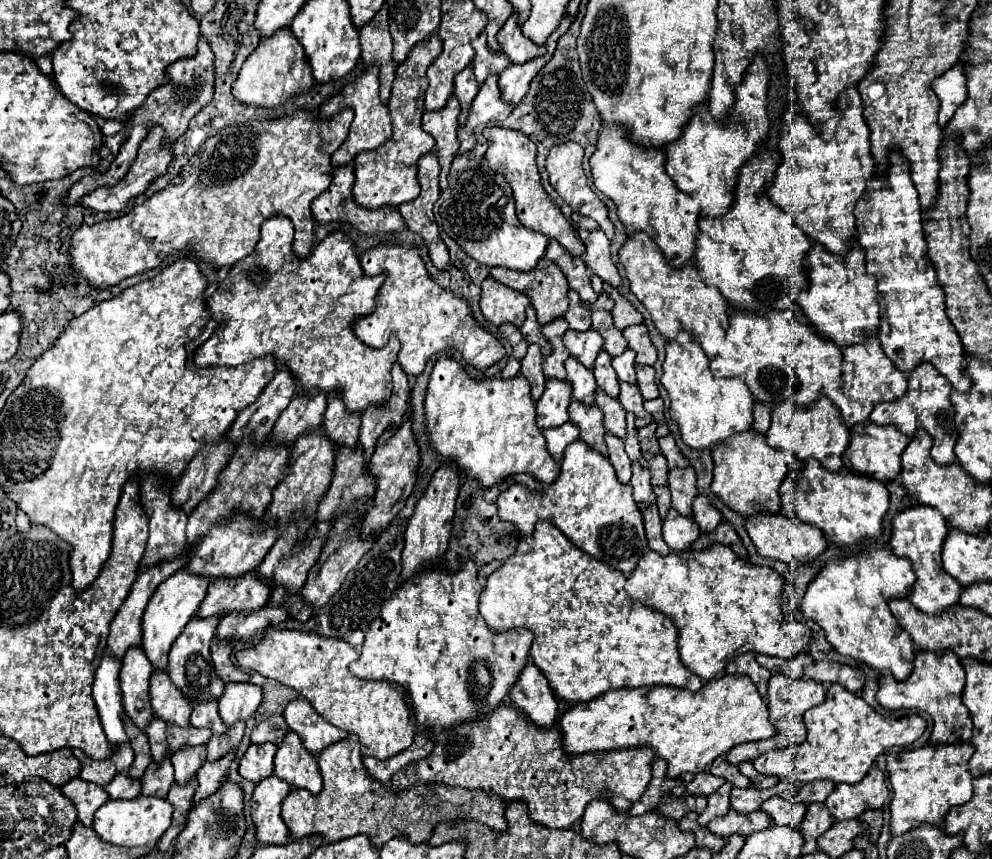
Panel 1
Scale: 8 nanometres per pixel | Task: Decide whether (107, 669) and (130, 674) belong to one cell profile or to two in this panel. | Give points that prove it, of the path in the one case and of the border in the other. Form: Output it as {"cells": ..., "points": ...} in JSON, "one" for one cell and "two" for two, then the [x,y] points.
{"cells":"two","points":[[121,659],[122,667],[119,673],[119,681],[120,688],[122,691],[122,704],[124,705],[124,713]]}

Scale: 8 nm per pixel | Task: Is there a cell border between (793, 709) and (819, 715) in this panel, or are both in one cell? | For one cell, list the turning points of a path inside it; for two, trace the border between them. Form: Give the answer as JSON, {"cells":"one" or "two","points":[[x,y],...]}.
{"cells":"two","points":[[762,754],[770,750],[801,744],[806,740],[805,713],[810,708],[824,702],[827,687]]}

